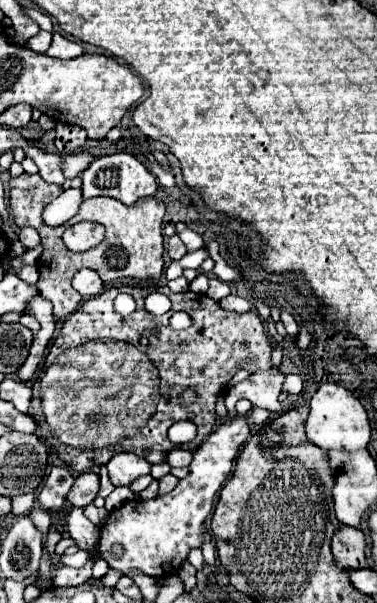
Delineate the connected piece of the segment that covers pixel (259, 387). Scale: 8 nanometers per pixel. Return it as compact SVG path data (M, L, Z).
M269 368L265 372L255 372L249 380L235 384L224 398L228 414L234 415L234 407L241 398L247 398L253 406L265 408L269 412L281 412L281 402L277 398L281 394L283 378L285 376L279 370Z

